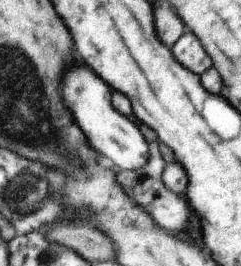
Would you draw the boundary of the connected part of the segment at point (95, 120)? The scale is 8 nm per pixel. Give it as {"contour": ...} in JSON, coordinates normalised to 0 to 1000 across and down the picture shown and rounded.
{"contour":[[[311,252],[270,274],[253,350],[261,350],[270,395],[295,410],[295,425],[311,425],[311,455],[328,455],[328,485],[344,485],[344,500],[361,500],[353,523],[411,583],[427,583],[444,605],[461,605],[461,620],[502,647],[535,650],[593,632],[631,568],[627,549],[602,538],[602,523],[568,492],[560,462],[544,462],[548,444],[494,432],[452,395],[461,342],[402,282],[386,282],[353,252]]]}

